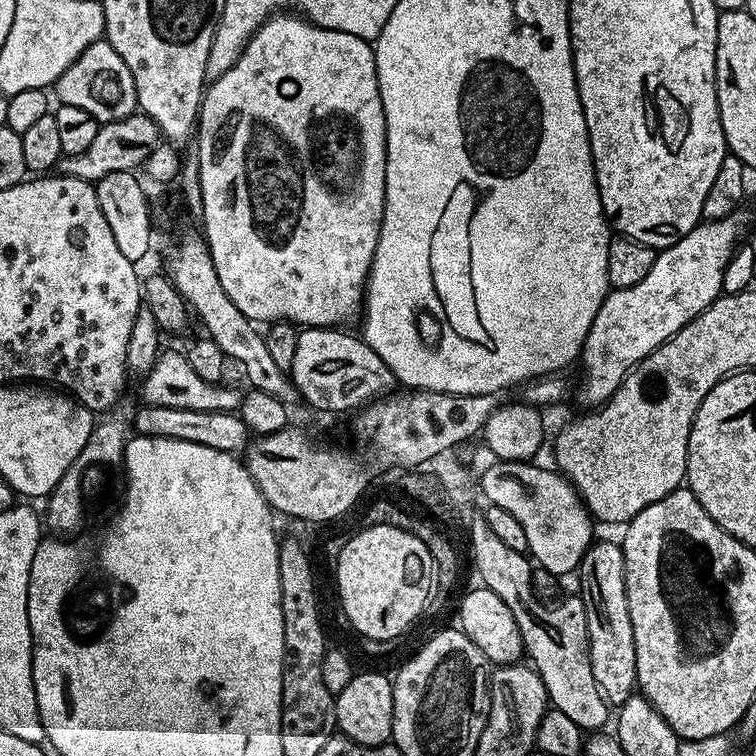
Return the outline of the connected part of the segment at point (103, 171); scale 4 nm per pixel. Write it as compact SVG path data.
M133 114L109 124L101 124L91 146L82 150L82 154L64 156L58 168L65 176L89 182L106 178L106 174L136 172L160 143L162 143L160 127L149 116Z

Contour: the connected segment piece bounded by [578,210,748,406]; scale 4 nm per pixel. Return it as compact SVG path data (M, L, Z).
M744 210L732 212L726 218L722 218L721 220L704 220L697 224L694 230L690 230L690 234L686 234L678 242L674 242L674 246L659 249L656 254L654 266L650 266L650 274L646 274L646 278L642 278L642 282L634 282L634 286L630 286L629 288L612 288L611 291L609 291L608 296L602 302L602 306L598 310L598 314L594 314L594 322L590 326L590 334L586 334L586 342L580 351L578 368L581 368L581 370L584 371L584 373L580 376L580 400L582 403L592 404L588 406L607 404L608 399L611 398L616 391L618 391L621 382L628 377L629 372L631 372L637 364L641 364L643 360L646 359L653 350L655 350L655 348L665 344L665 342L667 342L667 340L669 340L675 332L686 327L689 322L695 318L695 316L702 314L702 310L709 308L710 305L718 299L718 297L723 293L723 275L726 272L726 266L730 262L733 252L736 251L741 241L745 239L743 236L744 231L746 231L747 228L748 216L744 213Z

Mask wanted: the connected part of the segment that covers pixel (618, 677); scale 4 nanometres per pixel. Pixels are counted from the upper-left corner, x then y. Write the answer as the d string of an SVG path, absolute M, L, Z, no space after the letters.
M610 540L593 543L581 559L579 576L578 592L584 602L588 627L590 670L594 670L594 682L598 682L604 701L610 706L619 706L637 691L634 630L630 626L630 610L626 602L623 547Z

